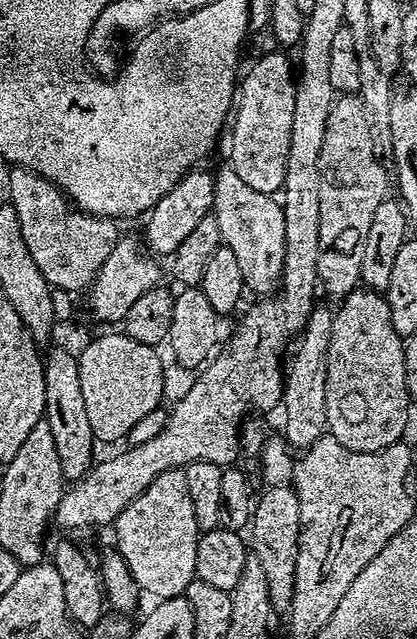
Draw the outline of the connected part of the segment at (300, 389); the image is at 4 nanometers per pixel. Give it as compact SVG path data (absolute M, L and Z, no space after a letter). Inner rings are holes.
M314 306L311 317L307 317L305 330L299 336L299 342L292 352L293 364L288 364L285 377L285 432L283 438L294 452L304 453L309 450L319 437L329 430L327 421L327 349L331 345L331 325L334 308Z

